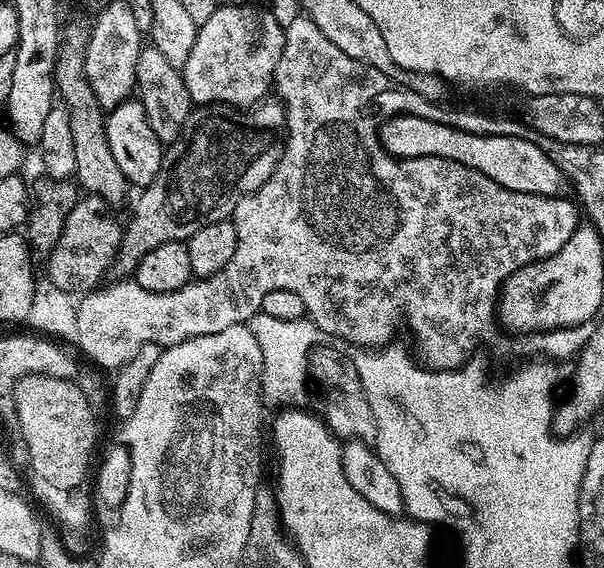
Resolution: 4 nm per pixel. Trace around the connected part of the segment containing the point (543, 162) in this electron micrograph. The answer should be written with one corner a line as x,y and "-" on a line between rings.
396,115
384,129
384,141
397,154
424,154
426,157
458,161
511,191
535,191
560,197
570,187
569,179
558,164
541,147
534,145
534,141
526,141
522,137
475,135
426,117

